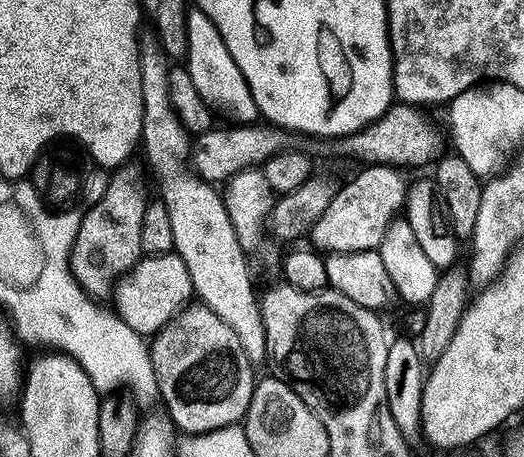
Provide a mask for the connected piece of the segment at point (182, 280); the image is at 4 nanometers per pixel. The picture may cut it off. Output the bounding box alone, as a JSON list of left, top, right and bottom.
[114,253,193,337]

